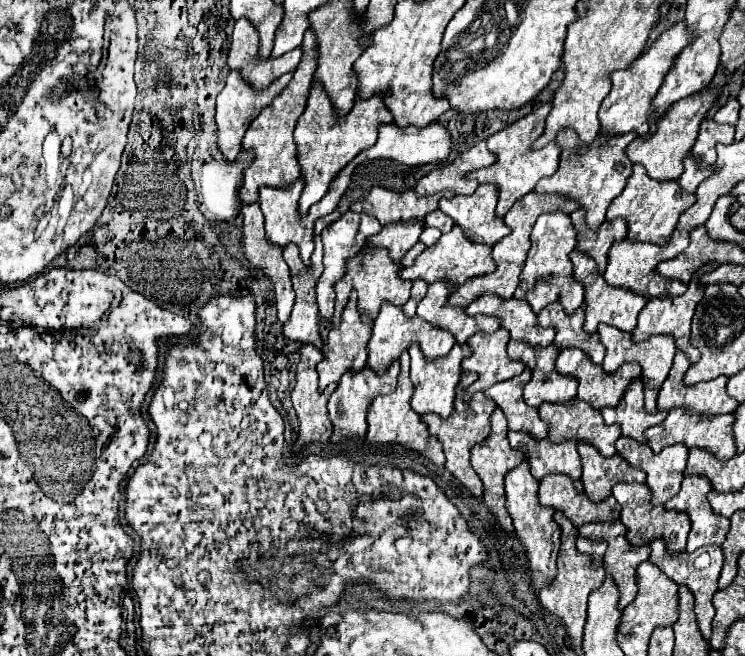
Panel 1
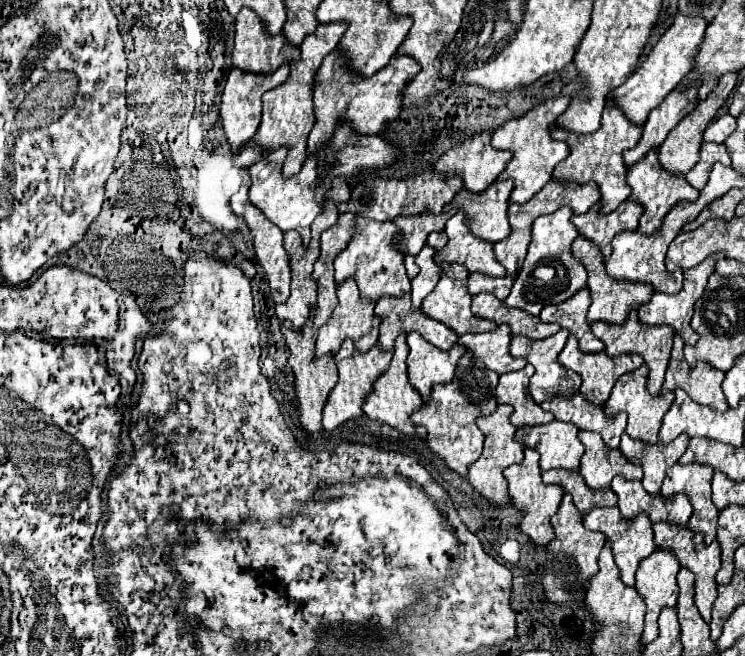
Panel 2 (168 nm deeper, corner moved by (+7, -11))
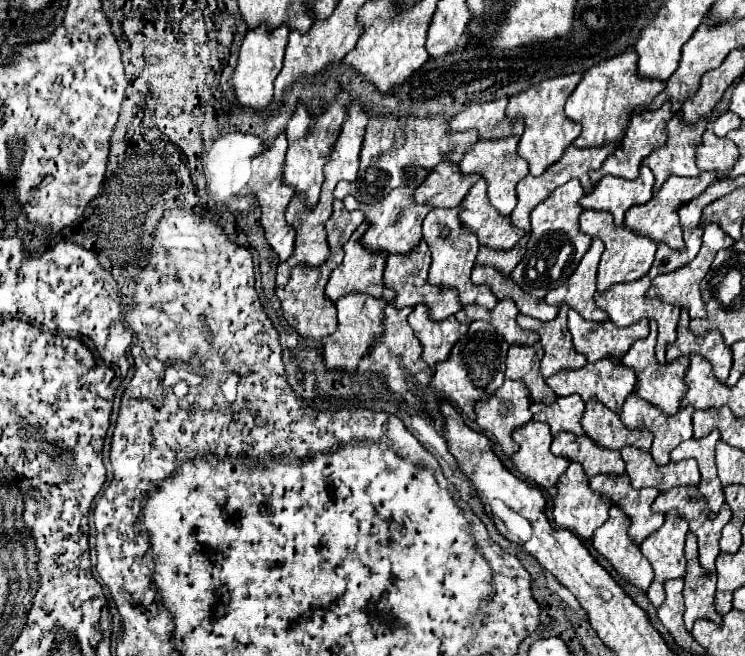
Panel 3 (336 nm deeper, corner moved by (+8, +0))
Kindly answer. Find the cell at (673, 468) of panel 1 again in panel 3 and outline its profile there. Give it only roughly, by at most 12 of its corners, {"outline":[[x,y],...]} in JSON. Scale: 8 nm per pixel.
{"outline":[[632,392],[620,418],[628,428],[650,428],[650,454],[660,466],[672,448],[692,438],[694,408],[666,416]]}

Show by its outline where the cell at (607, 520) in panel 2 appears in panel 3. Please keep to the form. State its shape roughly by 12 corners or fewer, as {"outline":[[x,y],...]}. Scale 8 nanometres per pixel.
{"outline":[[628,474],[590,478],[592,490],[632,518],[630,536],[644,542],[664,524],[652,512],[656,488],[636,490]]}

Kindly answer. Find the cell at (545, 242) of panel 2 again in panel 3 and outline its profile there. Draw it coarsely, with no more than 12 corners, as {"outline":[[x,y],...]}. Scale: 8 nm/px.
{"outline":[[578,180],[532,210],[526,254],[510,276],[544,298],[572,276],[580,232]]}

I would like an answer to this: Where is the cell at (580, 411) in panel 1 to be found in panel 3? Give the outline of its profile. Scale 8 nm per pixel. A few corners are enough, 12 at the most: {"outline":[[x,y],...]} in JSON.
{"outline":[[608,356],[546,378],[556,396],[596,398],[620,412],[634,368]]}

